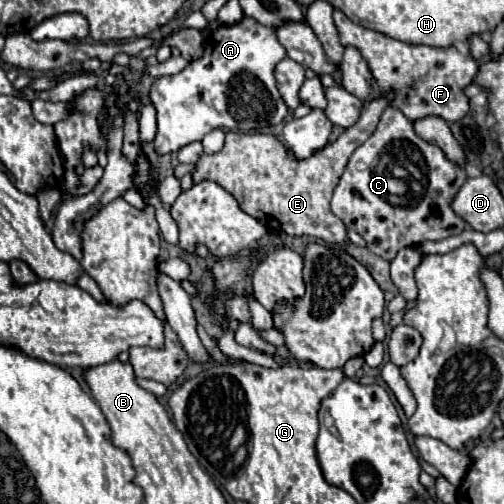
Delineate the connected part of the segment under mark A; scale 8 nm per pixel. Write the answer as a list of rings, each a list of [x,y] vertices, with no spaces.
[[[244,17],[236,25],[220,25],[216,31],[212,31],[204,55],[200,59],[188,63],[188,67],[176,75],[154,79],[150,87],[150,99],[158,111],[158,131],[154,139],[156,155],[166,155],[182,149],[188,143],[202,141],[206,133],[218,127],[230,131],[250,131],[250,129],[262,129],[282,123],[288,115],[288,107],[282,101],[282,95],[276,87],[274,69],[284,57],[286,57],[286,49],[280,45],[276,31],[266,29],[264,25],[258,25],[248,17]]]

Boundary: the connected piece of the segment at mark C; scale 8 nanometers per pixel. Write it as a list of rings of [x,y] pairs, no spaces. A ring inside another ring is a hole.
[[[386,107],[376,131],[352,153],[346,171],[334,191],[332,211],[346,223],[348,229],[360,233],[366,239],[368,251],[386,261],[392,261],[396,253],[404,247],[414,247],[424,241],[440,241],[452,235],[460,235],[464,231],[466,221],[452,209],[452,201],[464,181],[464,169],[458,169],[454,163],[450,163],[444,157],[442,149],[422,141],[414,133],[412,123],[398,109]]]

